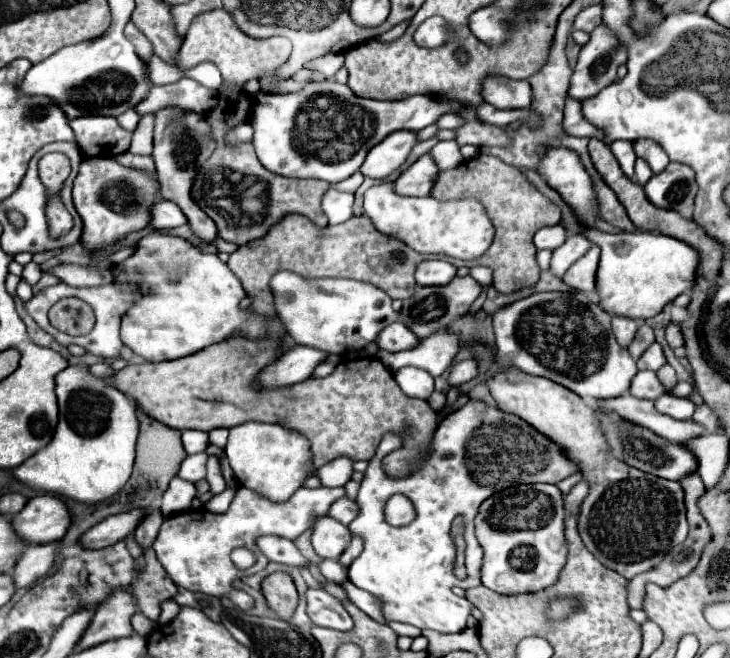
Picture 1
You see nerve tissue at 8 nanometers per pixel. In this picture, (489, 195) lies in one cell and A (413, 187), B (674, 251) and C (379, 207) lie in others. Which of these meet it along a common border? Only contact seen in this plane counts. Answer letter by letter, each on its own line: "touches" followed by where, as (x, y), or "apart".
A: touches (434, 183)
B: touches (542, 192)
C: touches (482, 205)

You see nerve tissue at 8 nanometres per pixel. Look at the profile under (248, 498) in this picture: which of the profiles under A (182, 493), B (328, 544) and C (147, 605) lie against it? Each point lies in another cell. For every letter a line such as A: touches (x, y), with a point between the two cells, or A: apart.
A: touches (178, 512)
B: touches (316, 519)
C: touches (163, 567)

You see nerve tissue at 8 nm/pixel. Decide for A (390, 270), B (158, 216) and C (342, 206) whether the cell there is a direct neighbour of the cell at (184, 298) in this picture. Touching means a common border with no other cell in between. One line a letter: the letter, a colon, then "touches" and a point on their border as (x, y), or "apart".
A: touches (237, 278)
B: touches (157, 231)
C: apart

